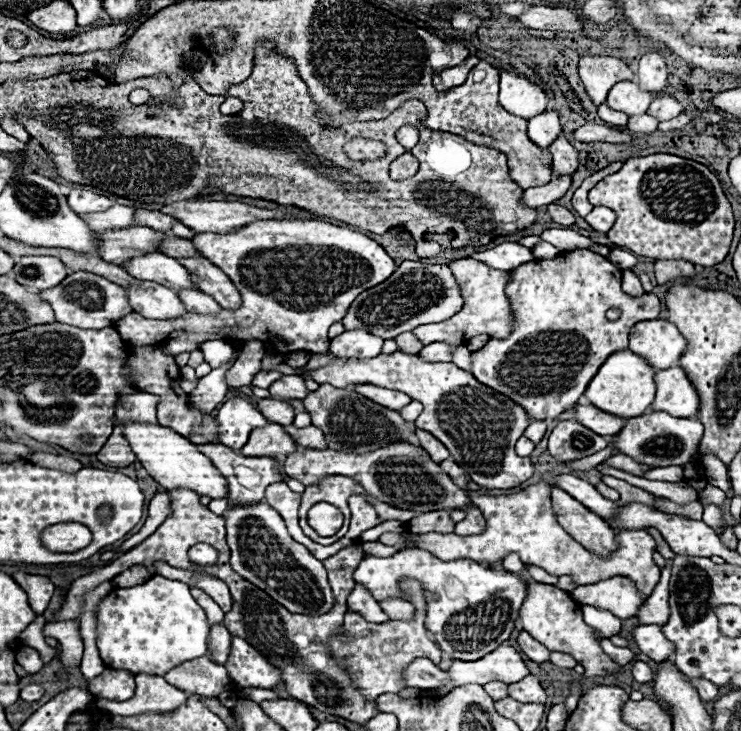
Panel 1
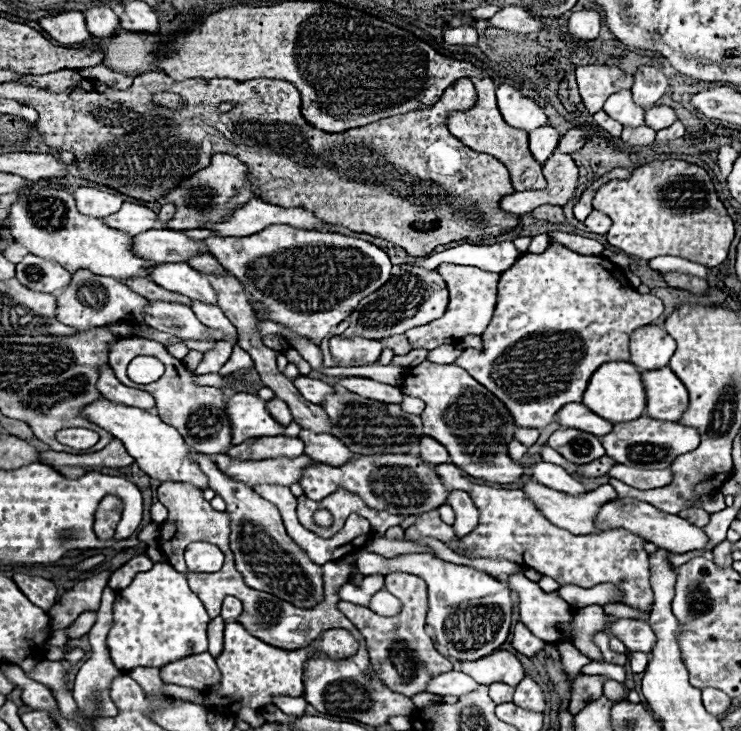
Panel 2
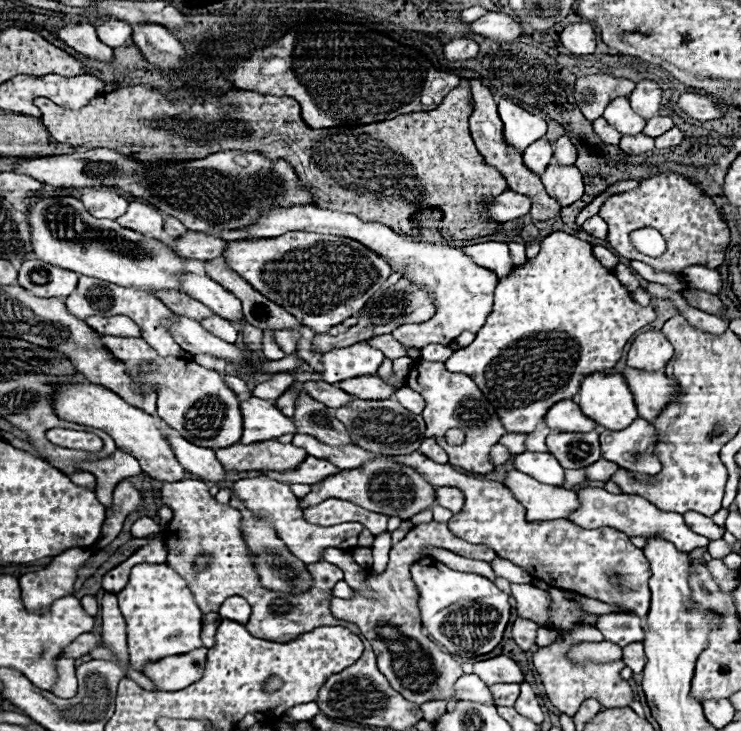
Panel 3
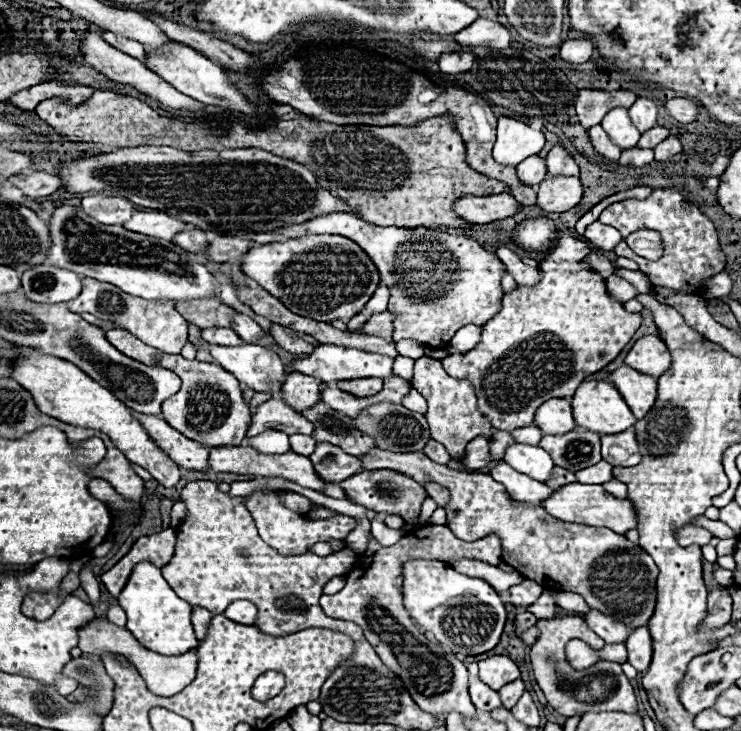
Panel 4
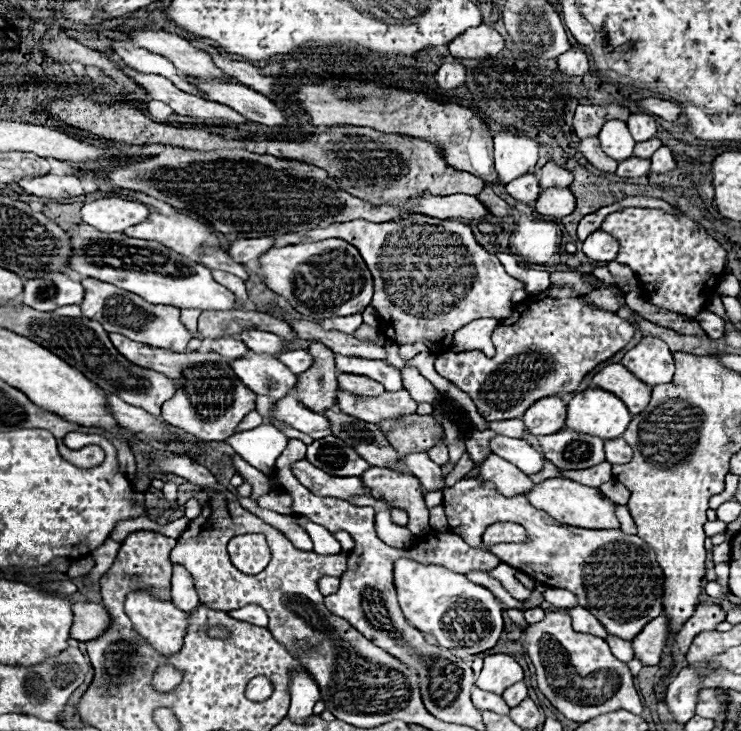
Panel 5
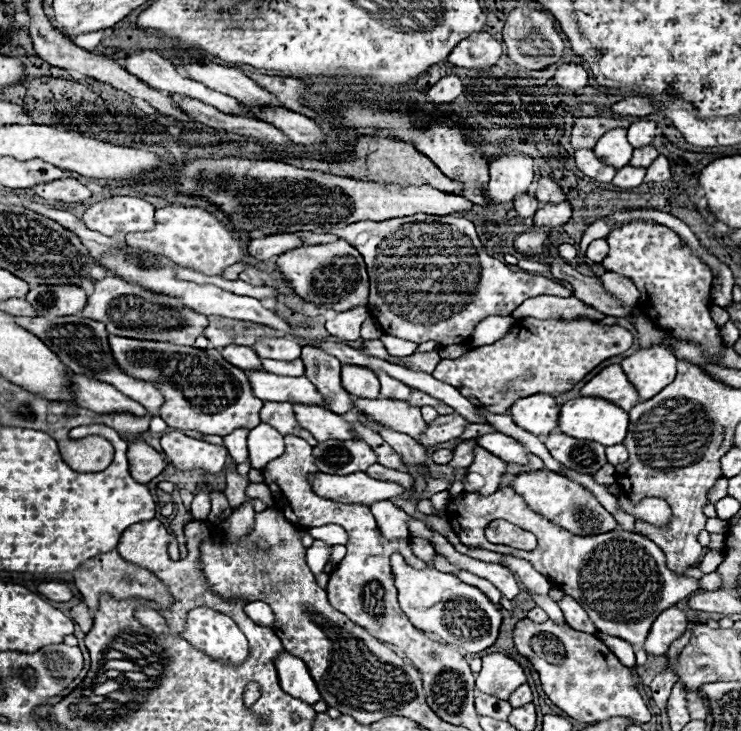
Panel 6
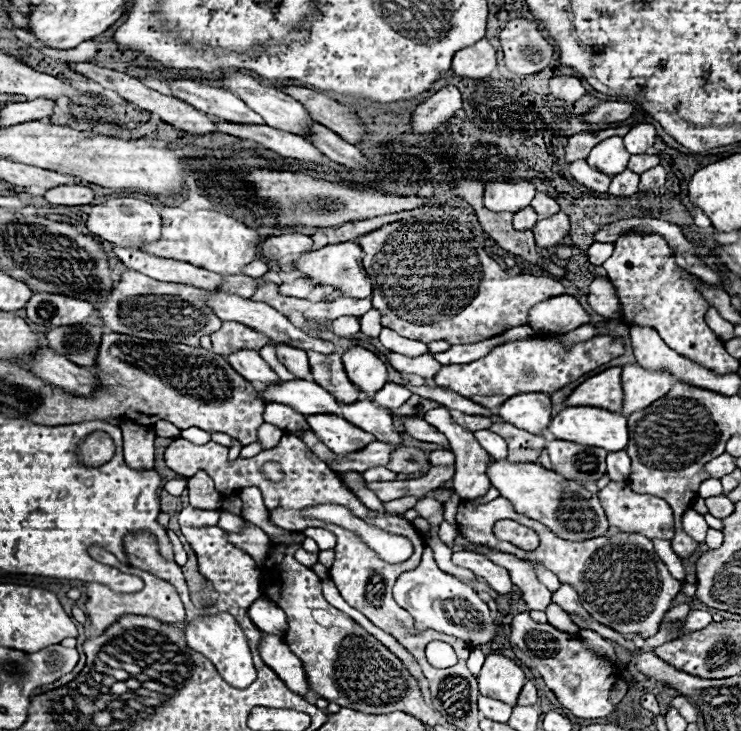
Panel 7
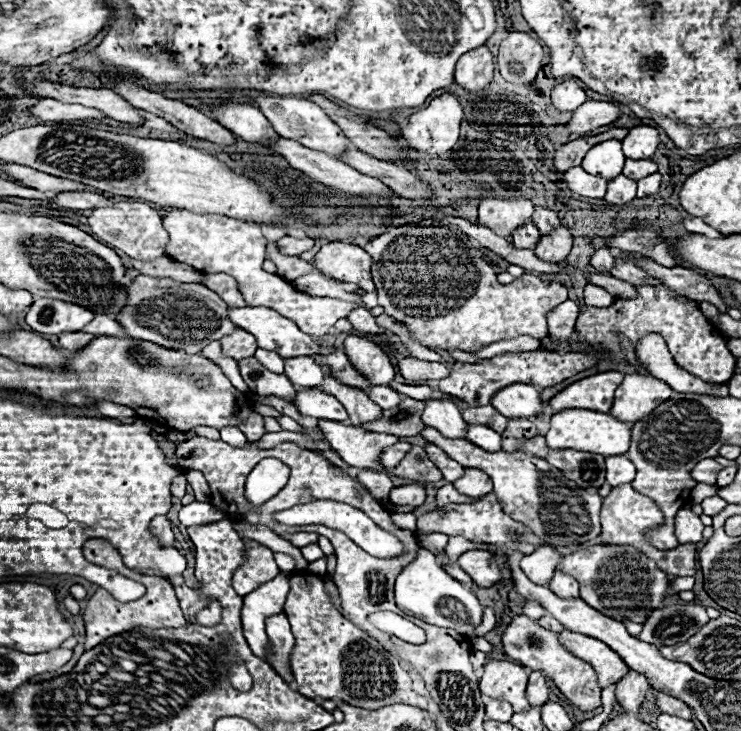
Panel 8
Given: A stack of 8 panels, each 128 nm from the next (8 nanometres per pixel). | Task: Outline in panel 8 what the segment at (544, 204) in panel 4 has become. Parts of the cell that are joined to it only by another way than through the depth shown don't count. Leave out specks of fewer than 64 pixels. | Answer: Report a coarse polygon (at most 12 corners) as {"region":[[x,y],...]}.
{"region":[[560,224],[540,236],[534,254],[560,264],[572,248],[572,232]]}

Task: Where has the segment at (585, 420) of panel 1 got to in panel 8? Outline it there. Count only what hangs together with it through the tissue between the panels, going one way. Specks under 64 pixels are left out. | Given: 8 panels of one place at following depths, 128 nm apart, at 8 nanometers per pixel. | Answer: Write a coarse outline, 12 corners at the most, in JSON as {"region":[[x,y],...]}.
{"region":[[512,384],[492,398],[508,416],[538,418],[544,412],[534,386]]}

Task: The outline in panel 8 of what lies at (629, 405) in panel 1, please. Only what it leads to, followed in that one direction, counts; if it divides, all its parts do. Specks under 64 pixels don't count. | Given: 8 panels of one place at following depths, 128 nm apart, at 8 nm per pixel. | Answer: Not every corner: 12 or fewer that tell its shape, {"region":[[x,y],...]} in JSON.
{"region":[[568,408],[552,416],[548,448],[620,456],[630,426]]}

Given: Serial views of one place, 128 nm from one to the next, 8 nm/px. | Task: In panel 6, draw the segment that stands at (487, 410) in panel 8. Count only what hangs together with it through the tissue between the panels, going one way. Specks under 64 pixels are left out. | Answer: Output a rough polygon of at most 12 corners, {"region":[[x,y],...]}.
{"region":[[460,414],[438,416],[418,442],[430,448],[460,438],[466,422]]}

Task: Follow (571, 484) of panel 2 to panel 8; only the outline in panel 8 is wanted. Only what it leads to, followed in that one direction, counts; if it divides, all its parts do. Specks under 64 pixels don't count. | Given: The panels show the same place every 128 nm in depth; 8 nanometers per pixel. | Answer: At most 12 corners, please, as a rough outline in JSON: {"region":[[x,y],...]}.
{"region":[[468,426],[468,440],[486,452],[500,450],[500,434]]}

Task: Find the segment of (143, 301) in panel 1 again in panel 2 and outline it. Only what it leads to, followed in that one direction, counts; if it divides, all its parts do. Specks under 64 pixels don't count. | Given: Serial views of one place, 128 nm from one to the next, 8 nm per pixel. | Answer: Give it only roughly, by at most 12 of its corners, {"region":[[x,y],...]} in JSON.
{"region":[[150,300],[144,322],[182,340],[204,336],[186,304]]}

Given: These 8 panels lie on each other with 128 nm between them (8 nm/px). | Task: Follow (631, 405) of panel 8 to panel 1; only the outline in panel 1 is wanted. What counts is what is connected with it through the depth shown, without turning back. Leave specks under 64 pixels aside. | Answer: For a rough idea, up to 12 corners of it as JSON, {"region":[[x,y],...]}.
{"region":[[642,320],[630,350],[656,370],[680,362],[686,338],[668,320]]}

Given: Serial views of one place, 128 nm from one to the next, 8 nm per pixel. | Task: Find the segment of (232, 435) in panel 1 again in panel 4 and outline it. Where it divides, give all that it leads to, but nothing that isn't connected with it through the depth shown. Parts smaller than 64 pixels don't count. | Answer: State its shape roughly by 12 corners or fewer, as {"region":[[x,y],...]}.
{"region":[[282,398],[250,408],[246,436],[266,430],[312,434],[314,426]]}

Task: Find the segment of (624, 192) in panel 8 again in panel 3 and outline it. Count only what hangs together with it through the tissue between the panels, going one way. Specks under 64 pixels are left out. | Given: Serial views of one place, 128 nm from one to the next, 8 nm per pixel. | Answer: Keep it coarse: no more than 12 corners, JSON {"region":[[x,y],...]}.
{"region":[[642,132],[622,136],[620,148],[626,154],[642,154],[654,148],[654,138]]}

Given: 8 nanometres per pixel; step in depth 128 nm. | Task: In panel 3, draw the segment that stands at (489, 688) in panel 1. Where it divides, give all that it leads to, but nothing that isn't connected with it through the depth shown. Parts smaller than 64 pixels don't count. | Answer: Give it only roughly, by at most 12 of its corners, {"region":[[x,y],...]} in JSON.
{"region":[[492,684],[496,706],[514,706],[520,684]]}

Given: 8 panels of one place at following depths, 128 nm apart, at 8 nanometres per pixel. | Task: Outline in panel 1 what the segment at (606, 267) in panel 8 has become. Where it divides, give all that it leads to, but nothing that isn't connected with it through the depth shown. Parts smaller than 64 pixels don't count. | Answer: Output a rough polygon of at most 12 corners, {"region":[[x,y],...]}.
{"region":[[594,206],[584,218],[594,230],[608,232],[616,214],[606,206]]}

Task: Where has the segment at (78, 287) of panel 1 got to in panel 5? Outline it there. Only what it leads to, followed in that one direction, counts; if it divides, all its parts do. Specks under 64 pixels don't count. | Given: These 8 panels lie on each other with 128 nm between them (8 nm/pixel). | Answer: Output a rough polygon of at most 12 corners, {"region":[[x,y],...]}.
{"region":[[84,278],[82,314],[130,340],[184,352],[178,308]]}

